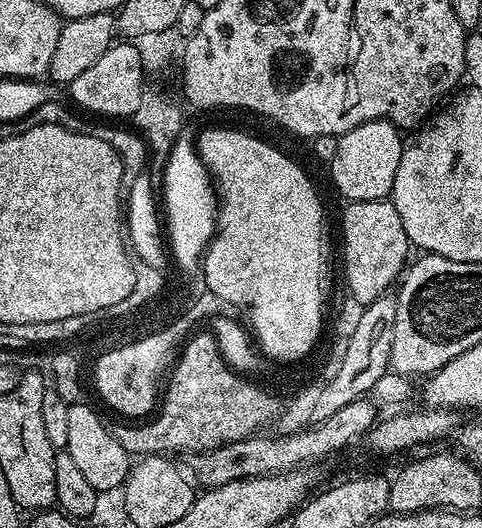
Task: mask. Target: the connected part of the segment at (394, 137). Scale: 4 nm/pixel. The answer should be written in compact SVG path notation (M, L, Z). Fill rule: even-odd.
M376 119L359 124L339 138L339 149L335 149L335 161L327 164L333 178L333 187L342 195L342 200L379 201L389 199L395 185L395 172L399 170L399 157L403 146L402 132L394 123Z

